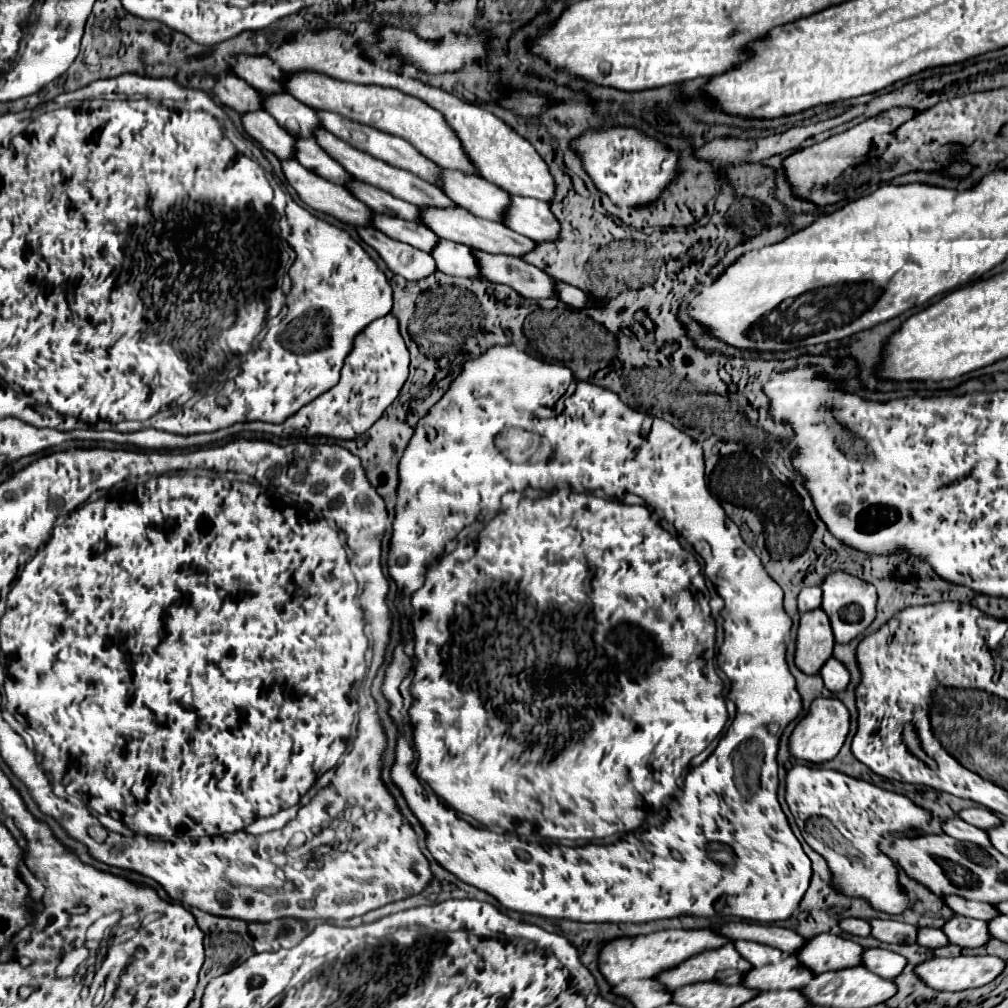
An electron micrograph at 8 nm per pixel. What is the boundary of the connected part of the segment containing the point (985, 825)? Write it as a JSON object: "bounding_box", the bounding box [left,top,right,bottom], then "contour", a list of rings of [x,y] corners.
{"bounding_box":[958,807,1002,831],"contour":[[[972,807],[972,809],[964,809],[962,813],[958,813],[958,817],[962,817],[964,821],[968,821],[970,825],[978,827],[978,829],[984,829],[984,831],[990,831],[998,825],[1002,825],[1002,821],[988,809],[984,807]]]}

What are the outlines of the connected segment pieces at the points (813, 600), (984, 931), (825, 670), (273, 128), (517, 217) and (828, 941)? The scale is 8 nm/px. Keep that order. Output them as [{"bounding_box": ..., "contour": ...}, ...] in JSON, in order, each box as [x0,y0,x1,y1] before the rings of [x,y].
[{"bounding_box":[798,587,822,613],"contour":[[[806,587],[798,595],[798,611],[806,613],[818,609],[822,605],[822,589],[820,587]]]},{"bounding_box":[944,917,990,949],"contour":[[[954,917],[950,919],[944,929],[946,937],[954,943],[954,945],[960,945],[960,947],[966,947],[966,949],[974,949],[974,947],[982,947],[990,941],[990,931],[988,931],[988,925],[986,921],[978,921],[978,919],[968,919],[968,917]]]},{"bounding_box":[820,657,850,693],"contour":[[[830,657],[824,663],[824,667],[820,669],[820,677],[824,679],[824,685],[832,693],[842,693],[850,685],[850,671],[848,671],[848,667],[842,661],[838,661],[836,657]]]},{"bounding_box":[242,113,296,161],"contour":[[[246,113],[242,117],[244,129],[250,137],[262,143],[264,149],[272,151],[280,161],[296,159],[296,137],[282,129],[268,113]]]},{"bounding_box":[504,197,560,241],"contour":[[[514,197],[514,209],[510,209],[510,217],[504,223],[534,241],[558,241],[560,237],[560,223],[544,201]]]},{"bounding_box":[798,933,864,975],"contour":[[[822,933],[806,943],[806,949],[798,953],[798,959],[816,975],[826,971],[840,971],[862,965],[864,947],[838,935]]]}]

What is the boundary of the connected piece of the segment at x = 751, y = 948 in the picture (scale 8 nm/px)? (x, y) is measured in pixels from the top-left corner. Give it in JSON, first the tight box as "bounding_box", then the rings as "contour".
{"bounding_box":[734,941,784,967],"contour":[[[736,941],[734,947],[754,967],[760,967],[760,965],[766,965],[766,963],[774,963],[774,961],[780,961],[784,957],[778,949],[762,945],[762,943],[754,943],[754,941]]]}

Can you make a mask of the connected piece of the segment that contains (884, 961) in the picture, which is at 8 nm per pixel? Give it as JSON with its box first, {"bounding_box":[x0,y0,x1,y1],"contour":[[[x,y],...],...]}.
{"bounding_box":[864,949,906,981],"contour":[[[866,949],[866,963],[864,967],[876,975],[880,975],[882,979],[894,981],[902,969],[906,967],[906,959],[894,951],[888,949]]]}

